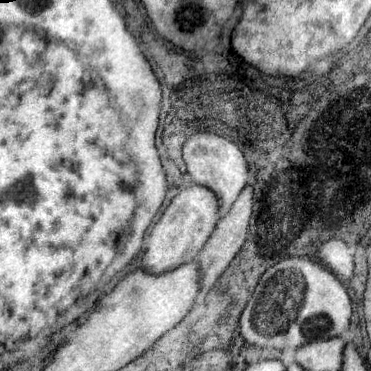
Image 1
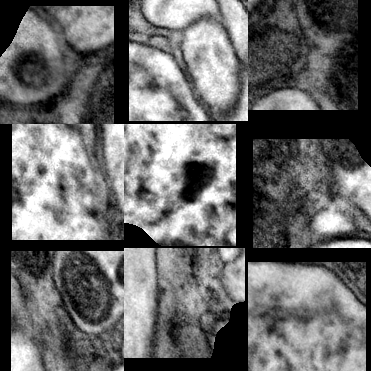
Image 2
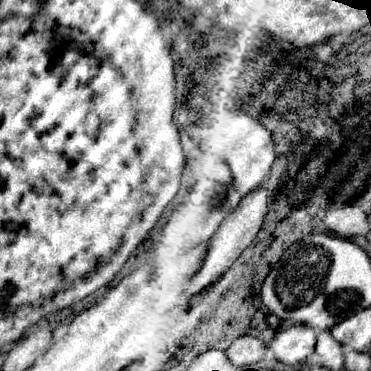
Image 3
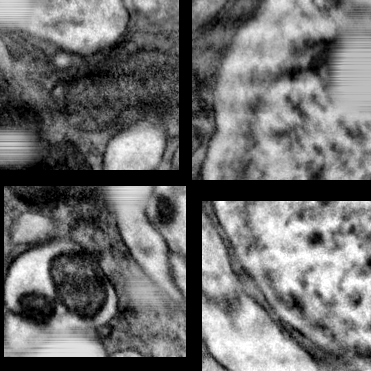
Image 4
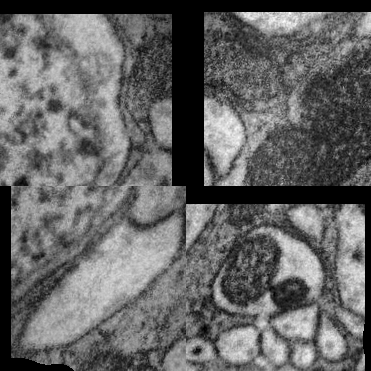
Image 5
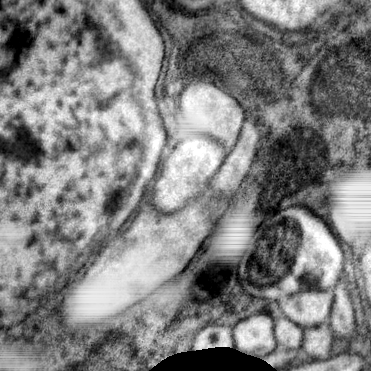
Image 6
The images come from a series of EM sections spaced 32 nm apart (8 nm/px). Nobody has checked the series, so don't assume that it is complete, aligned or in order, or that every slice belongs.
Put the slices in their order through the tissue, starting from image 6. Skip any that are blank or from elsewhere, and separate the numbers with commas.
6, 2, 1, 5, 4, 3

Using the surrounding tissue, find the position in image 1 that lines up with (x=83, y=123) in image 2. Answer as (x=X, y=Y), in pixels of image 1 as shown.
(x=177, y=90)

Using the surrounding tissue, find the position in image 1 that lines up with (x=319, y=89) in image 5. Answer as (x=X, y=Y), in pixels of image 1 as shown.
(x=322, y=130)

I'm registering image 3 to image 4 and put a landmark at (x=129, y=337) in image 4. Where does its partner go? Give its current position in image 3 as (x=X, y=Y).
(x=247, y=323)

